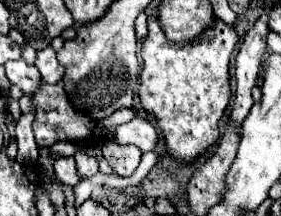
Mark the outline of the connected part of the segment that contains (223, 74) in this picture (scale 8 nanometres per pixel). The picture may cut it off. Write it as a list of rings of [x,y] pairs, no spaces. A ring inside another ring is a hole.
[[[148,17],[148,35],[142,43],[144,67],[140,73],[140,101],[150,117],[158,121],[168,153],[176,159],[192,161],[218,141],[218,123],[224,115],[232,89],[228,77],[230,55],[236,47],[236,31],[214,17],[210,29],[204,29],[196,39],[176,43],[166,37],[158,17]]]

